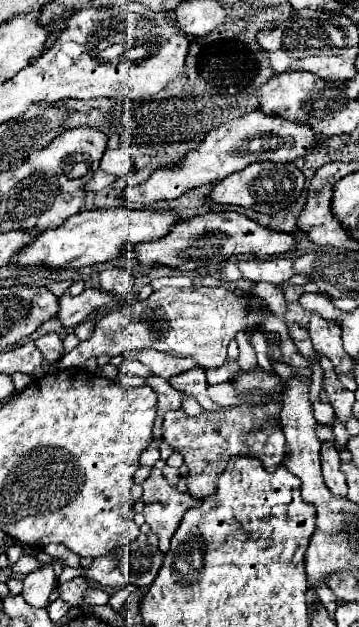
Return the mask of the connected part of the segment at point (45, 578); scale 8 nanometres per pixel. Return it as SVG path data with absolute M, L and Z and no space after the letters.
M43 565L41 569L29 573L23 579L23 593L21 595L27 601L27 605L31 605L31 607L47 607L49 595L55 585L57 585L57 581L53 575L53 567Z

